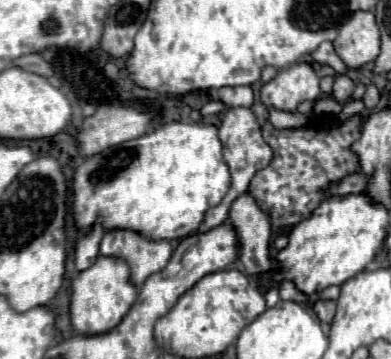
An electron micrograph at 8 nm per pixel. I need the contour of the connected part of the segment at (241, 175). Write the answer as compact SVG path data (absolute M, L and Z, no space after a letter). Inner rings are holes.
M230 108L220 124L220 142L222 142L222 154L224 154L224 160L226 164L230 166L230 178L232 178L232 184L230 184L230 190L228 194L222 198L222 202L218 206L214 206L212 210L208 210L208 214L204 216L202 220L202 226L198 232L206 232L206 230L212 230L214 226L222 224L226 218L228 218L228 210L230 210L230 204L248 190L248 184L252 180L252 176L266 168L272 160L272 150L270 146L264 142L262 134L260 134L260 126L256 122L256 116L252 114L250 108Z

